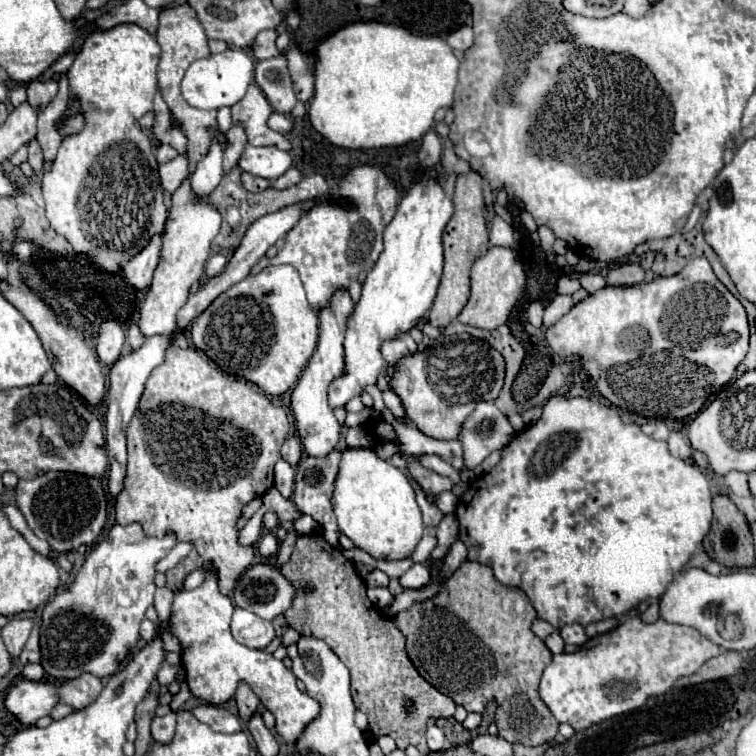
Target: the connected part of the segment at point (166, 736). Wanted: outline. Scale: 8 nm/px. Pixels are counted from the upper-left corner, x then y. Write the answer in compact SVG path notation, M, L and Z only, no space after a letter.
M170 712L166 716L160 716L160 718L154 718L152 722L152 738L154 742L160 742L160 744L168 744L174 736L174 724L176 724L176 714Z

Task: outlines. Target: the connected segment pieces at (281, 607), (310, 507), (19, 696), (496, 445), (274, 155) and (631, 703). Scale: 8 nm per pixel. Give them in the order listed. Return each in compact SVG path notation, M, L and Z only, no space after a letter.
M270 564L248 568L234 588L234 604L264 620L282 614L294 600L294 588Z
M332 450L326 458L314 458L314 456L306 456L300 460L298 464L298 470L296 470L296 488L294 488L294 494L292 494L292 502L308 516L312 516L322 528L324 528L324 536L326 536L326 542L330 542L334 548L338 548L338 536L340 536L340 530L336 526L336 516L332 512L332 506L330 506L330 496L332 496L332 490L334 490L334 478L338 474L338 464L340 464L340 458L342 458L342 450Z
M18 680L6 700L6 710L22 724L22 726L34 726L38 718L48 716L50 710L58 704L58 690L52 682L30 682L30 680Z
M478 402L476 410L466 418L460 442L464 448L464 466L476 468L490 452L502 450L514 438L508 418L492 404Z
M246 144L238 166L244 172L256 174L260 178L276 180L278 176L282 176L292 166L292 158L290 158L288 152L282 152L276 146Z
M634 616L622 622L618 628L596 636L596 646L594 638L590 638L584 646L580 646L572 654L564 652L556 654L542 674L540 698L544 700L544 704L550 708L550 712L558 722L568 722L576 732L580 732L592 724L640 708L646 702L646 698L650 698L650 694L656 696L668 692L678 678L692 676L706 660L714 658L716 654L720 654L720 646L704 638L696 628L670 624L664 622L662 618L658 618L654 624L644 624L638 616Z

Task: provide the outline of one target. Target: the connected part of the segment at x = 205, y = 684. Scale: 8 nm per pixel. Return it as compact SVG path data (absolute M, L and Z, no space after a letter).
M210 572L204 584L198 586L196 590L176 594L170 614L170 630L180 640L182 646L182 668L186 672L188 688L196 698L208 704L222 706L230 698L234 698L238 682L246 682L252 688L252 692L260 698L264 708L274 714L278 734L288 744L296 742L304 726L318 716L320 706L308 694L298 690L296 676L282 664L282 660L276 660L268 652L246 648L232 638L230 634L232 610L234 606L230 598L218 592L214 572Z

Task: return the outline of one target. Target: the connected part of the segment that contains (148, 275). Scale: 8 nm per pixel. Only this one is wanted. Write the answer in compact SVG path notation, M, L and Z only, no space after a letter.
M154 236L148 246L124 266L124 274L136 290L144 290L150 286L160 256L160 242L162 236Z

